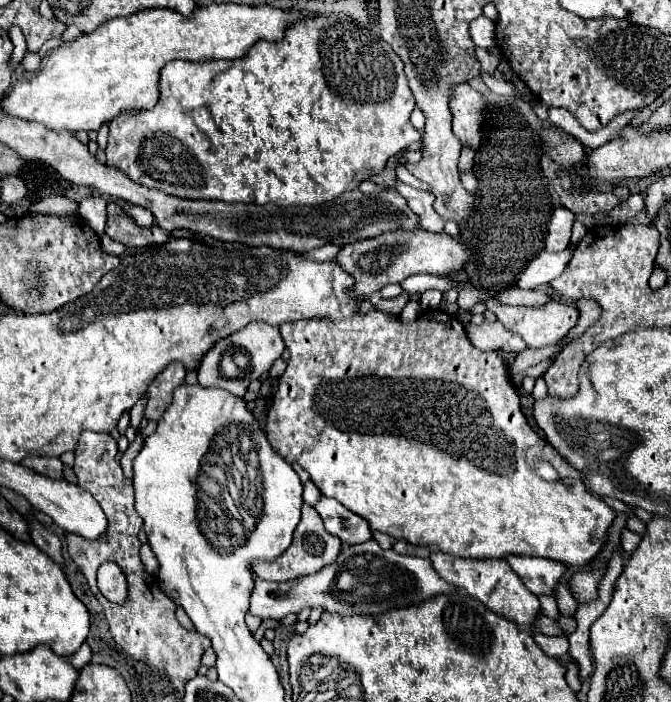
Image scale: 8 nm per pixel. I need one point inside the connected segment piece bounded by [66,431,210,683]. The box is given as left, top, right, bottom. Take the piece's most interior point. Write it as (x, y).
(146, 627)

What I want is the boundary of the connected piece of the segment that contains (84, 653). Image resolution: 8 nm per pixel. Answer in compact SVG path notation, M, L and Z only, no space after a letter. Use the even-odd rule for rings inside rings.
M82 643L82 647L70 657L70 663L72 663L76 669L82 669L82 667L90 661L90 655L92 655L92 653L90 653L90 647L88 647L86 643Z

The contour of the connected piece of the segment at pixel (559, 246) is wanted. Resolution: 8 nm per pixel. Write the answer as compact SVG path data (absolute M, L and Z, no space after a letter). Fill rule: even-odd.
M556 207L548 225L548 237L544 241L546 251L564 251L570 243L574 213L566 207Z

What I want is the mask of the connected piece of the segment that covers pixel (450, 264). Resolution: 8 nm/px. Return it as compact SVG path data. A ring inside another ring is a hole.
M416 229L416 233L394 231L394 233L384 233L376 239L350 243L336 255L336 261L342 265L342 269L354 277L354 285L350 287L350 293L354 297L370 297L372 293L380 291L380 287L388 283L402 283L406 277L414 273L448 275L452 271L462 269L462 265L468 259L470 251L462 245L460 237L450 239L446 233L434 235L424 229Z

